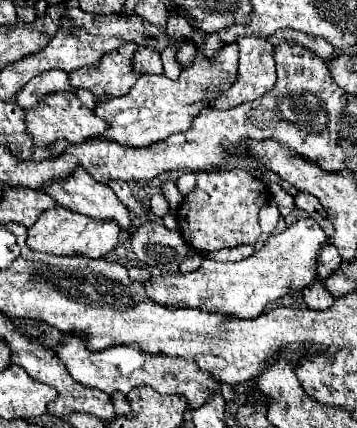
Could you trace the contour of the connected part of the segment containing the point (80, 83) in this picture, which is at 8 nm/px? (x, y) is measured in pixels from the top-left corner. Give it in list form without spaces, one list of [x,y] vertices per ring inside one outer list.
[[[123,44],[111,52],[111,56],[103,56],[103,64],[99,64],[99,68],[79,68],[79,72],[71,72],[71,86],[77,90],[89,90],[97,102],[125,96],[141,76],[133,70],[135,52],[135,44]]]

